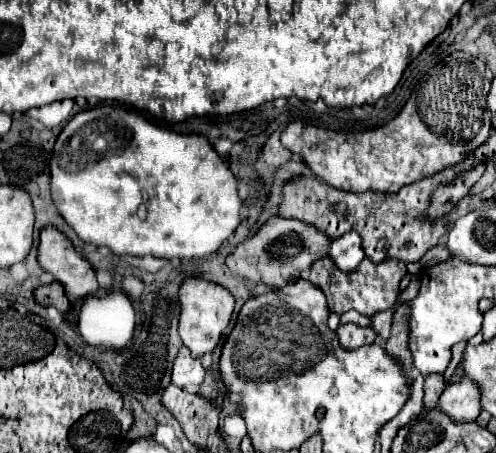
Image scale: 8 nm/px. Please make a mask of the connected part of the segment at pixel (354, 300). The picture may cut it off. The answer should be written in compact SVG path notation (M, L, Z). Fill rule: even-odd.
M328 256L316 260L310 268L310 276L308 282L312 282L314 286L318 286L328 300L328 308L334 314L344 314L348 310L356 310L368 318L372 318L376 312L388 310L392 308L392 304L398 298L398 290L400 290L400 280L406 276L406 264L400 260L392 260L386 258L382 262L372 262L370 258L366 258L358 270L354 274L344 274L340 270L336 270L336 266L332 266L332 260Z

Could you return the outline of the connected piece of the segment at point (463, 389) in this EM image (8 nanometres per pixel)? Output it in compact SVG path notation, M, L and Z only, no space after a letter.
M466 376L462 382L446 386L440 396L440 410L452 414L456 422L476 420L480 414L480 386Z

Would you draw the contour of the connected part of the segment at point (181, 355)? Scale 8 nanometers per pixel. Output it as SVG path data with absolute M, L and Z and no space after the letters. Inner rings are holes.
M182 348L174 360L172 384L192 390L202 384L204 374L206 374L206 370L204 370L200 358L192 358L192 354L188 354L188 348Z

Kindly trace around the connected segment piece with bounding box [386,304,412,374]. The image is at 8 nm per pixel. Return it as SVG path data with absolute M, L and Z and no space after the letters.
M402 304L396 314L394 314L394 322L392 322L392 334L386 342L386 352L400 360L400 364L406 368L406 372L410 374L412 372L412 356L408 354L408 344L406 344L406 336L404 334L404 322L400 322L400 318L404 318L404 310L408 310L410 304Z

